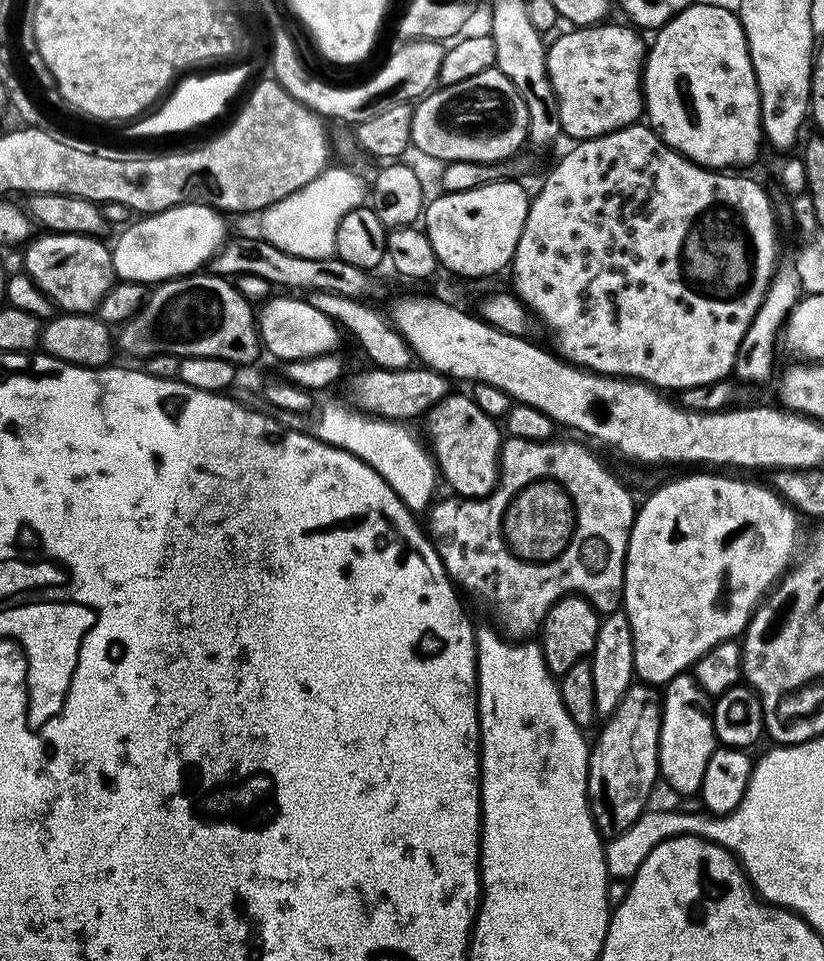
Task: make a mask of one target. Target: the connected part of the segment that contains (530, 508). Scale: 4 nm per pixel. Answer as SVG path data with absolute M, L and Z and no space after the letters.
M526 480L522 486L518 486L518 492L512 492L508 502L504 504L504 518L506 518L506 528L504 528L504 550L514 562L520 566L536 568L540 564L544 566L554 566L568 554L568 550L576 550L576 520L570 514L570 504L566 498L552 486L552 484L538 484L536 480Z

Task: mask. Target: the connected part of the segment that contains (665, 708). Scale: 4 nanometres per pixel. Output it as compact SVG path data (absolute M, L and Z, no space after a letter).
M680 673L664 686L662 692L662 716L660 732L660 771L663 783L666 782L676 792L684 796L695 797L702 786L702 778L706 774L706 762L715 754L718 741L716 731L712 729L712 721L707 711L699 708L702 693L696 679L689 673Z

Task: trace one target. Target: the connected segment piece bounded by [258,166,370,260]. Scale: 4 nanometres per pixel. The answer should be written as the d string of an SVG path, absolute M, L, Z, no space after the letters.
M329 166L320 171L318 178L306 182L294 194L274 202L259 213L263 239L268 240L278 250L302 259L326 259L336 250L338 222L350 214L350 210L365 207L370 196L370 188L356 172L348 168Z

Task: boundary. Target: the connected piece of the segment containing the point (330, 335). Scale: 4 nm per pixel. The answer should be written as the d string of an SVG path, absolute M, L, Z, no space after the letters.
M276 294L258 308L258 331L263 351L277 356L280 362L324 356L339 349L341 329L322 310L314 310L307 299L295 300L292 294Z

